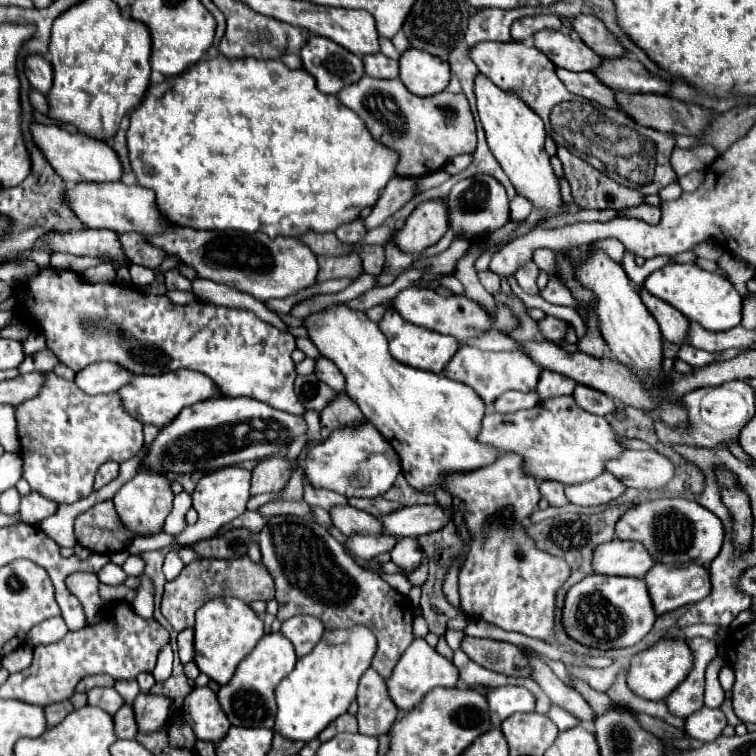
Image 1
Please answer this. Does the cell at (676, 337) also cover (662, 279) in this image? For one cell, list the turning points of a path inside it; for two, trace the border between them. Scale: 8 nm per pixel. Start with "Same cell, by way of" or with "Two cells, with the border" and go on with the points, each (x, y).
Two cells, with the border (641, 286), (646, 288), (652, 295), (658, 297), (658, 299), (671, 303), (672, 307), (679, 309), (690, 320)

